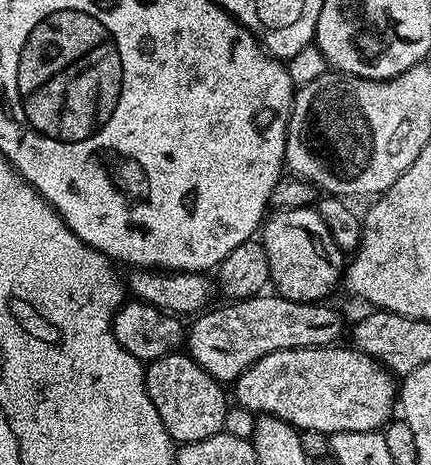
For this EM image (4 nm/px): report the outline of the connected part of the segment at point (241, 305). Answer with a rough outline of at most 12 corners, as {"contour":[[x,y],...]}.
{"contour":[[276,293],[214,306],[187,354],[222,385],[283,349],[338,342],[341,315]]}

